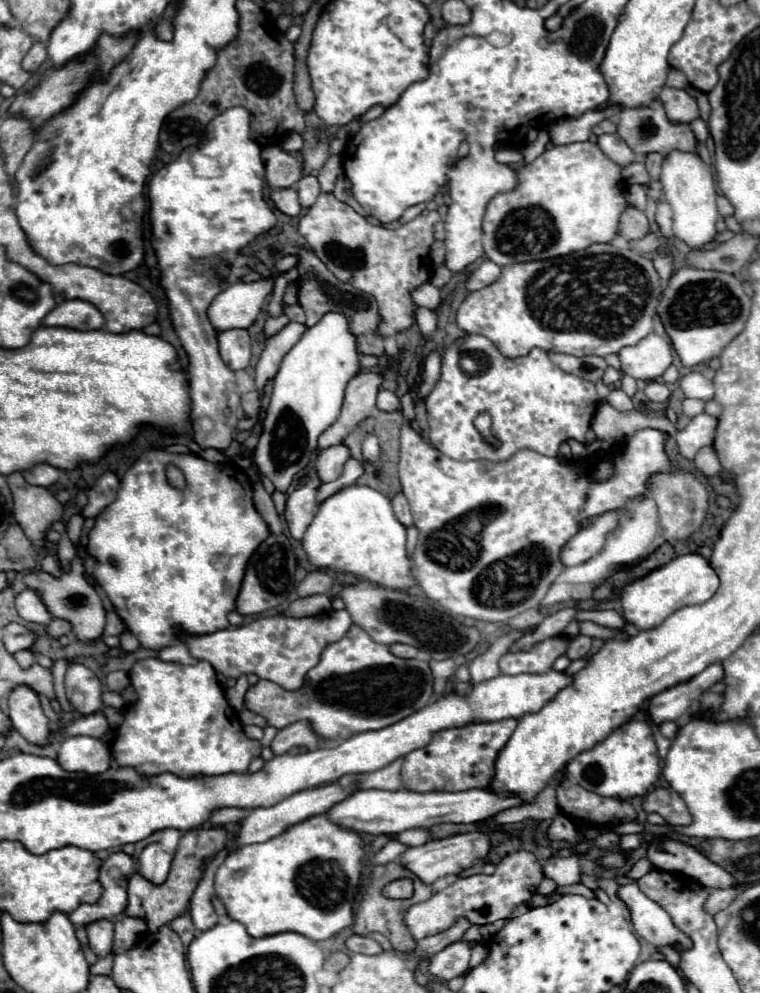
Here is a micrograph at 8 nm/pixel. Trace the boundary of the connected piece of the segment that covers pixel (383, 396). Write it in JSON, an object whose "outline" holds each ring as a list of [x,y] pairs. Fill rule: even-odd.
{"outline":[[[380,389],[377,394],[377,407],[386,412],[392,412],[401,408],[401,402],[395,392]]]}

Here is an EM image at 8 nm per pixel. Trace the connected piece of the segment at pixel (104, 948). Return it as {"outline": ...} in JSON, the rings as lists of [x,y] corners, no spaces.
{"outline":[[[97,920],[89,924],[85,930],[89,936],[89,946],[99,958],[105,958],[107,954],[111,954],[113,950],[113,922],[111,920]]]}

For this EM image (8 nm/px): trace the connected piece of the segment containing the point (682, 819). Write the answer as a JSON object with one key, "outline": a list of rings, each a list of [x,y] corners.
{"outline":[[[655,788],[643,796],[643,810],[647,814],[661,814],[671,826],[687,826],[691,824],[691,816],[687,812],[685,802],[671,788]]]}

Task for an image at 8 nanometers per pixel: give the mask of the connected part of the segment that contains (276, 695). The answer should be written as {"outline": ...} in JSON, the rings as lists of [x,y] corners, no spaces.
{"outline":[[[355,624],[341,640],[325,646],[313,670],[317,670],[317,676],[311,676],[309,670],[299,690],[285,690],[271,680],[259,680],[245,692],[245,708],[263,716],[275,728],[307,722],[321,744],[333,744],[357,732],[395,724],[433,700],[433,676],[427,662],[395,658],[385,644],[373,642]]]}

